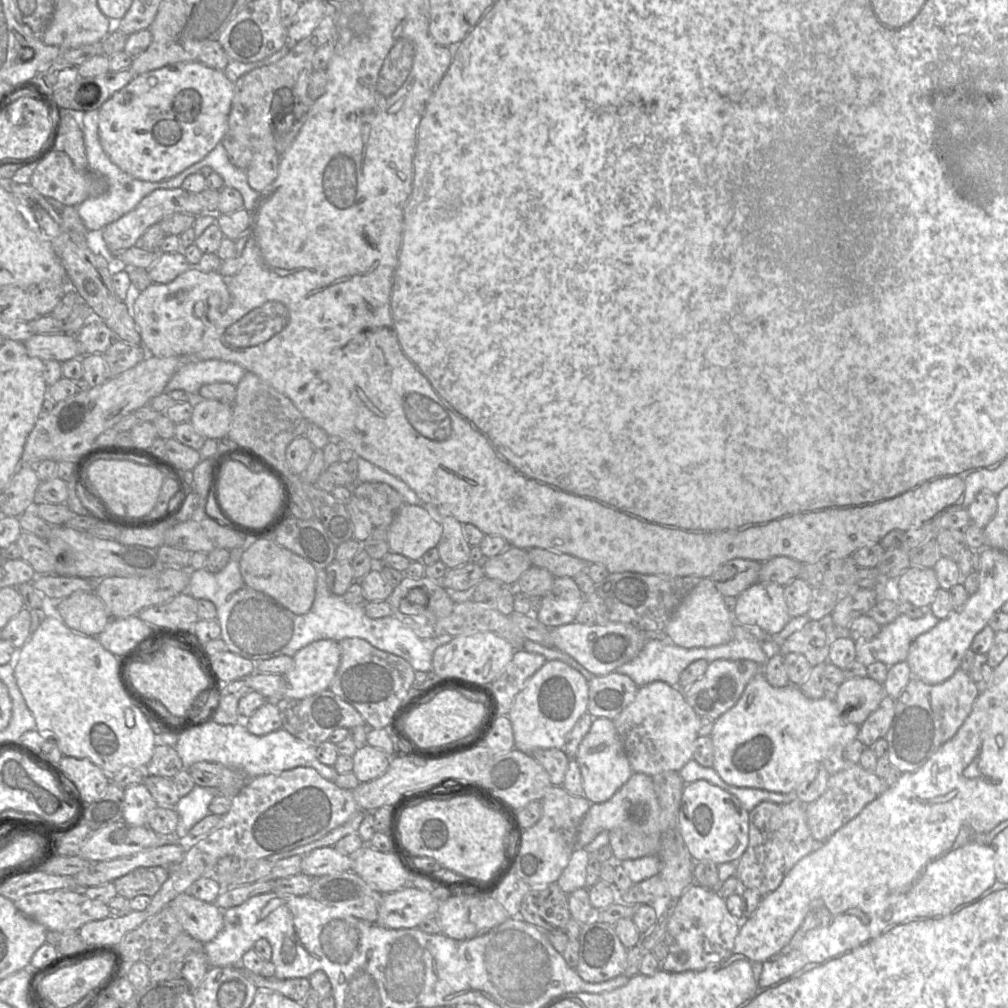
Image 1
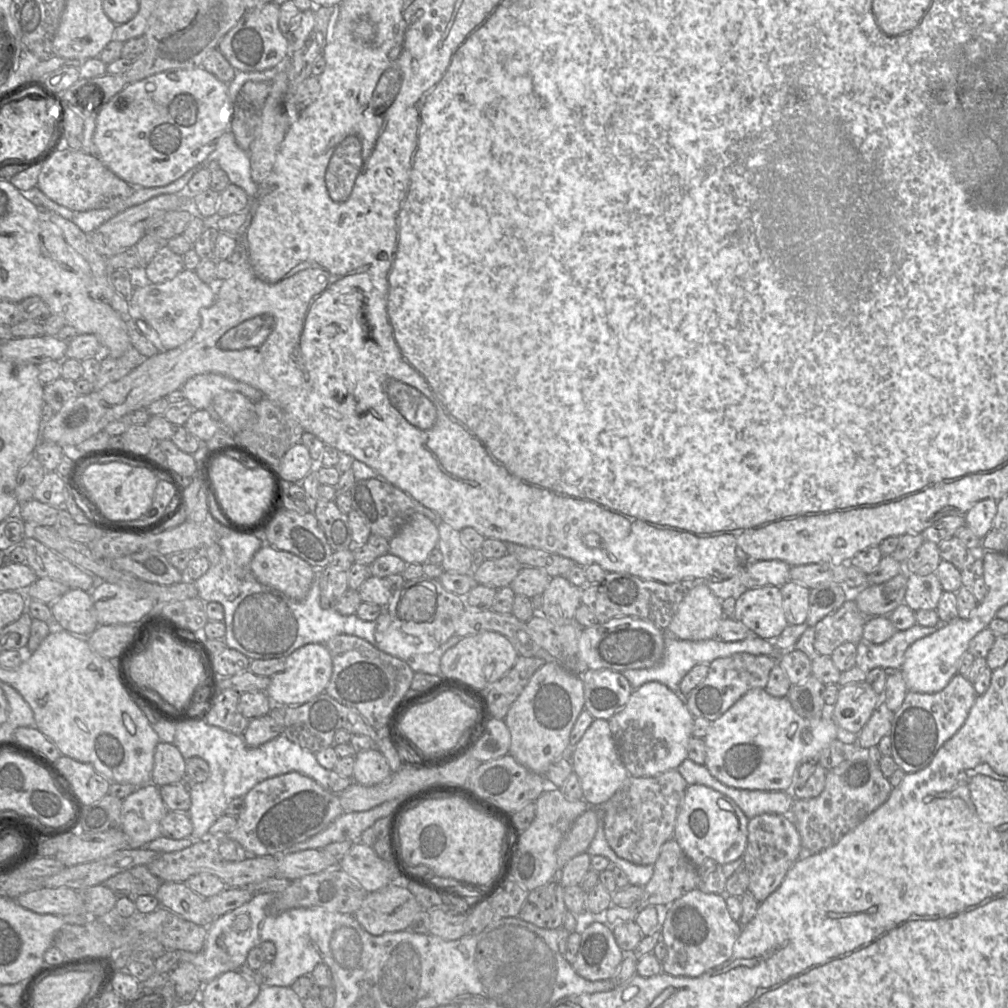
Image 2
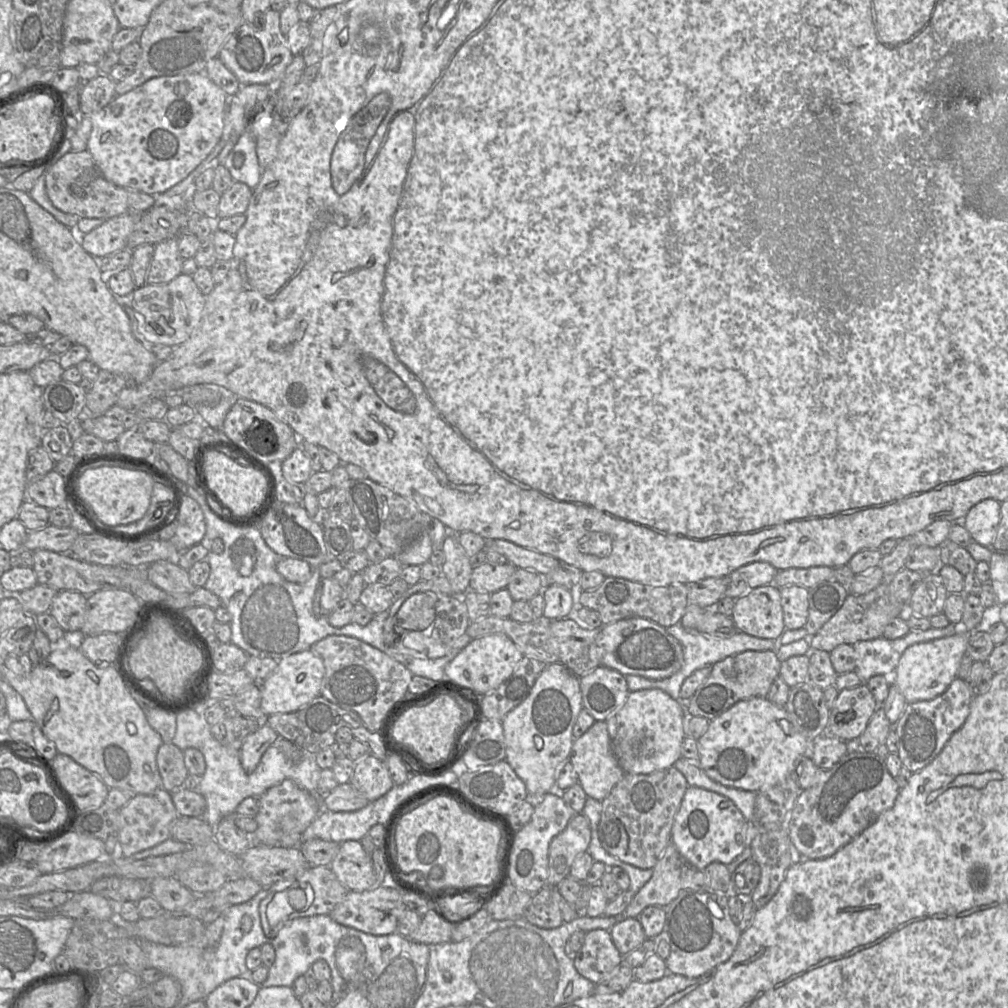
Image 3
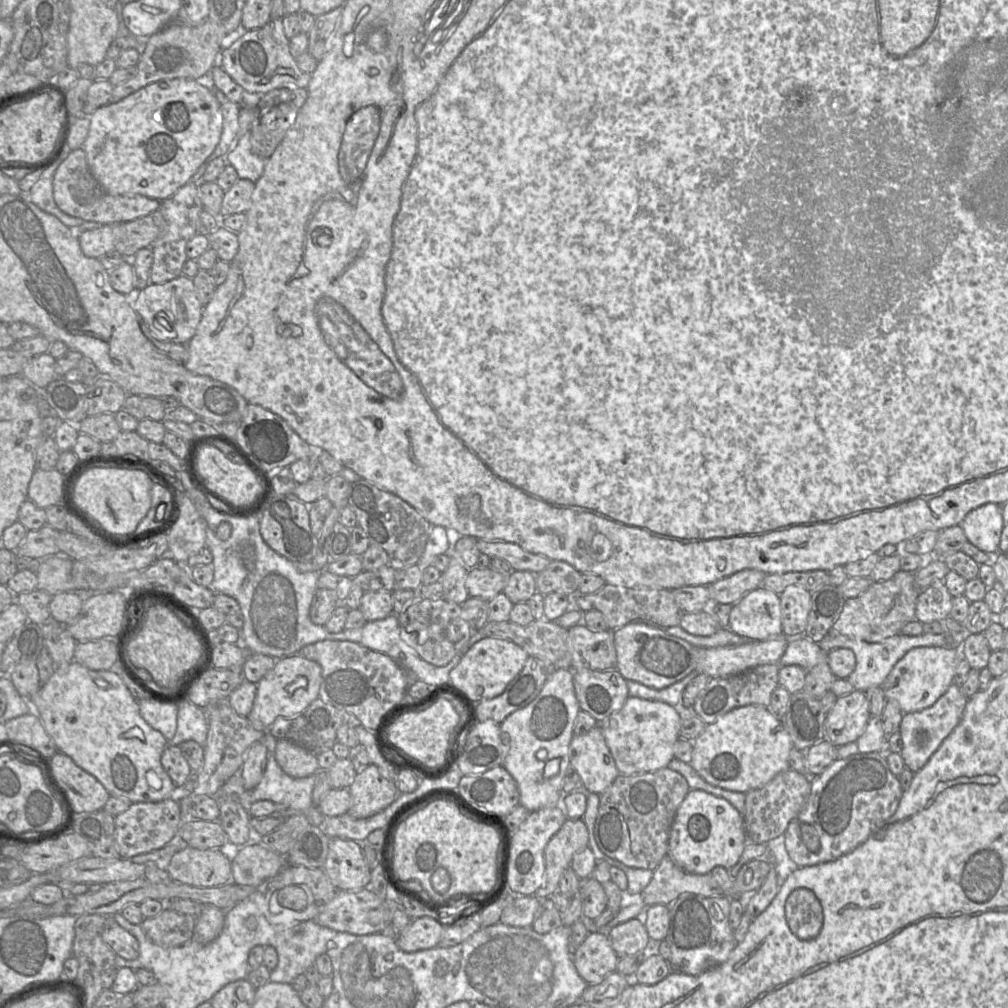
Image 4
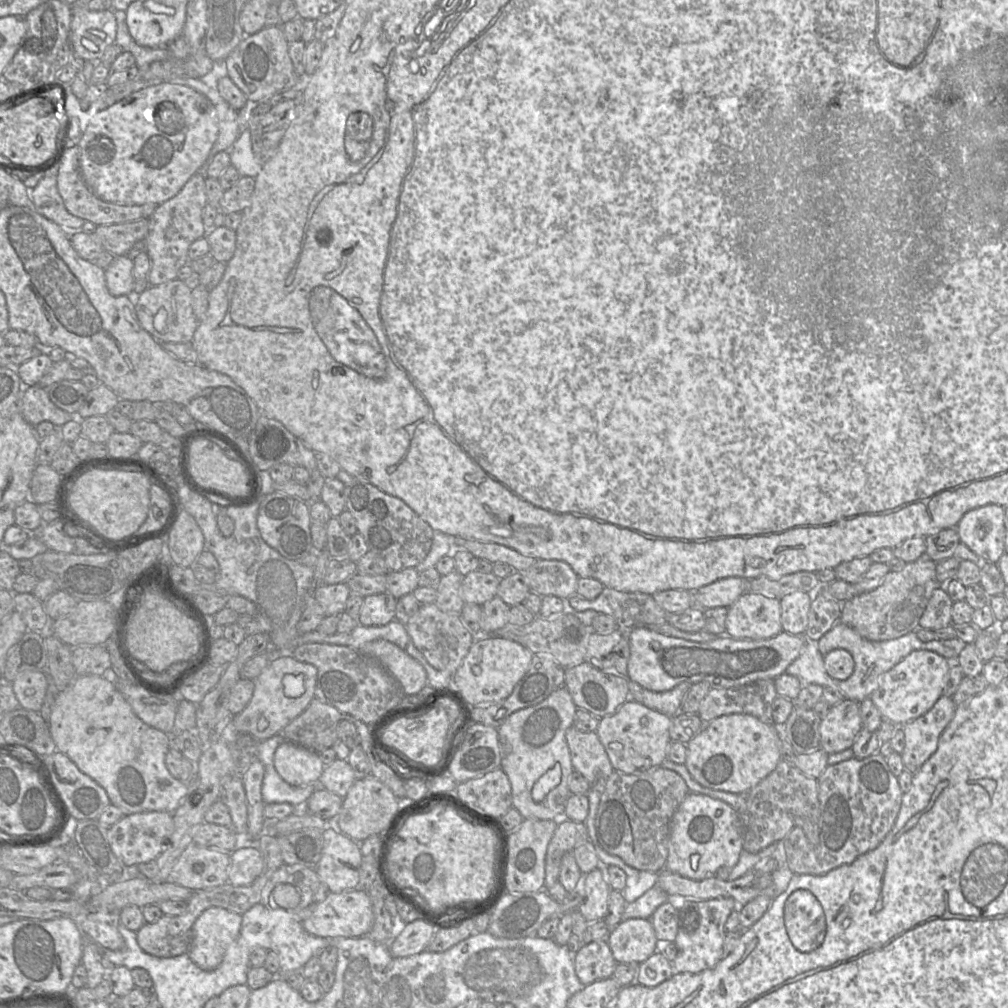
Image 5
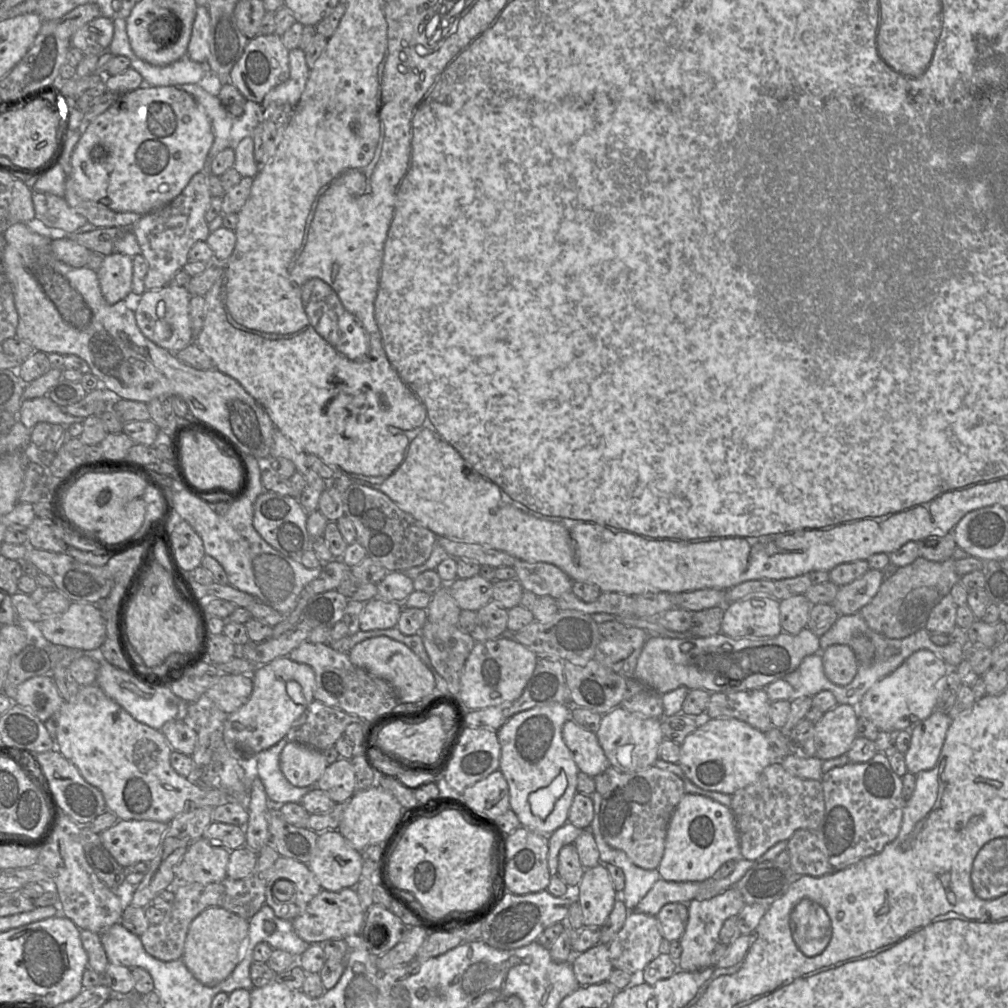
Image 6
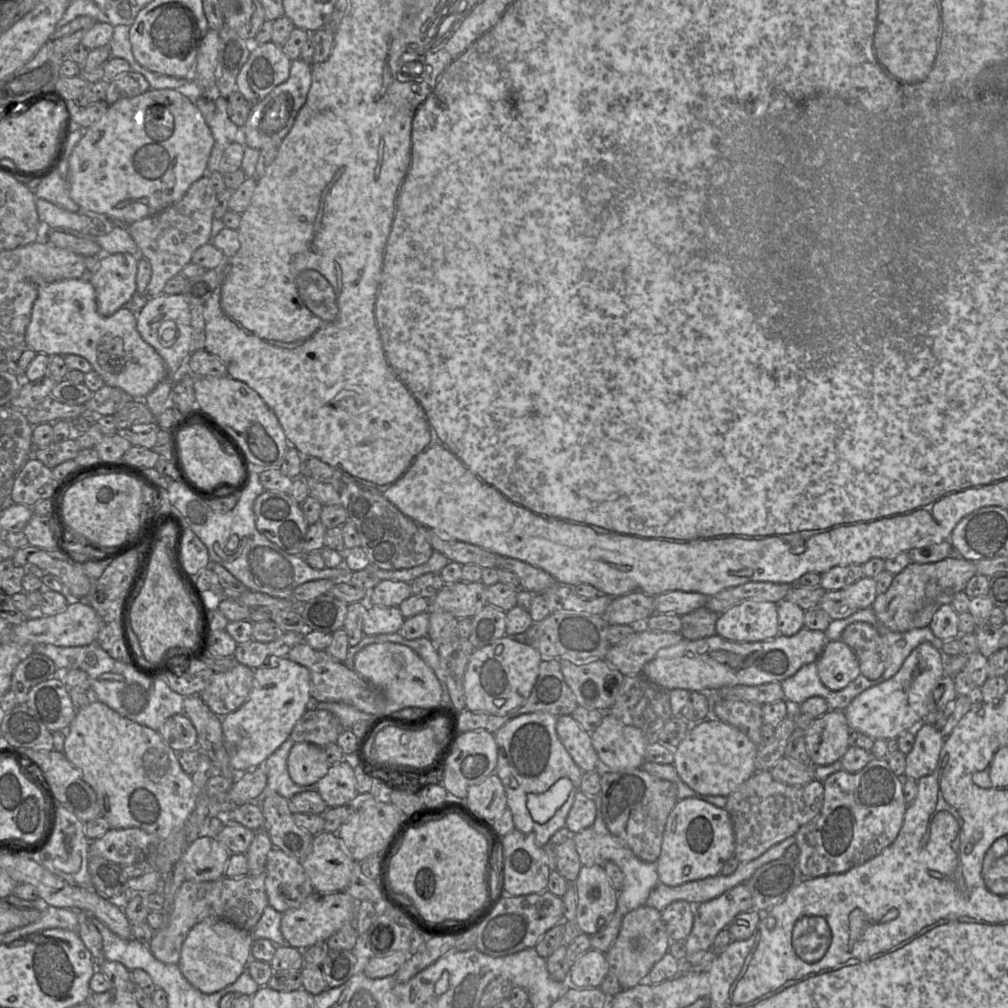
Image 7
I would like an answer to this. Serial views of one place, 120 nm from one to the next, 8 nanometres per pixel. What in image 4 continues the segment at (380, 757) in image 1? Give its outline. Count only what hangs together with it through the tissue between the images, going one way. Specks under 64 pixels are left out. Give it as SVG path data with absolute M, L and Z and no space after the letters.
M372 763L356 773L349 790L351 807L345 814L354 818L367 818L382 811L399 794L395 782L385 778Z

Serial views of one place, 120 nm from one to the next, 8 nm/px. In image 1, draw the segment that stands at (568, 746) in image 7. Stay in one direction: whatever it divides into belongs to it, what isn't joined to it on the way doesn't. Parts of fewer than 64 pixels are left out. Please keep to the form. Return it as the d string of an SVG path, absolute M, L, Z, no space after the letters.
M593 718L589 731L578 746L575 759L581 772L583 795L591 803L610 799L633 773L614 722L608 718Z

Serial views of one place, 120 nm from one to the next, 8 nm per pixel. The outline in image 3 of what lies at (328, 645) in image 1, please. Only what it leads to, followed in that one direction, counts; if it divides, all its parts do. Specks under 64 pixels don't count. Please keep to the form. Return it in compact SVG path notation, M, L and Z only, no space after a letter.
M310 649L277 662L276 669L265 680L257 682L261 691L261 710L265 716L295 712L321 695L325 667L323 660Z

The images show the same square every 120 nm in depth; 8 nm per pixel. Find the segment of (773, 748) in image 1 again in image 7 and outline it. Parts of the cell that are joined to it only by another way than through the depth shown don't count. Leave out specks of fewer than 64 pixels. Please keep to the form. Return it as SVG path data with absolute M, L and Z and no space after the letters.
M720 720L690 724L686 737L674 750L673 766L680 779L705 796L725 796L735 792L755 772L758 746L737 728Z

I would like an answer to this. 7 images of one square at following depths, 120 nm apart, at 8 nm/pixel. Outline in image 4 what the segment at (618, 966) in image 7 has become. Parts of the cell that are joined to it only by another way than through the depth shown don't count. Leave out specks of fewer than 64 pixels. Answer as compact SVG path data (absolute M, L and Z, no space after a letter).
M642 917L615 926L608 932L608 936L619 958L648 953L652 949L652 941Z

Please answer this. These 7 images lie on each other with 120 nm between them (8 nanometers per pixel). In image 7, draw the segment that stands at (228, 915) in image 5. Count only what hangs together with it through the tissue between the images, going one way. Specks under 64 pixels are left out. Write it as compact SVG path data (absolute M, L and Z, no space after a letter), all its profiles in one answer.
M207 917L188 932L178 966L192 986L204 994L213 994L233 984L243 973L252 959L252 942L251 931L222 919Z

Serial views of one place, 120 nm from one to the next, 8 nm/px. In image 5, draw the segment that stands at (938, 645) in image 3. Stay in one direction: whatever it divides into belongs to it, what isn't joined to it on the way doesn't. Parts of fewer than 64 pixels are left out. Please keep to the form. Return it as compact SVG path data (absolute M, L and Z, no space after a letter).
M912 651L883 675L879 686L871 693L869 698L878 708L882 719L903 726L925 714L943 695L952 663L952 661L934 651Z

